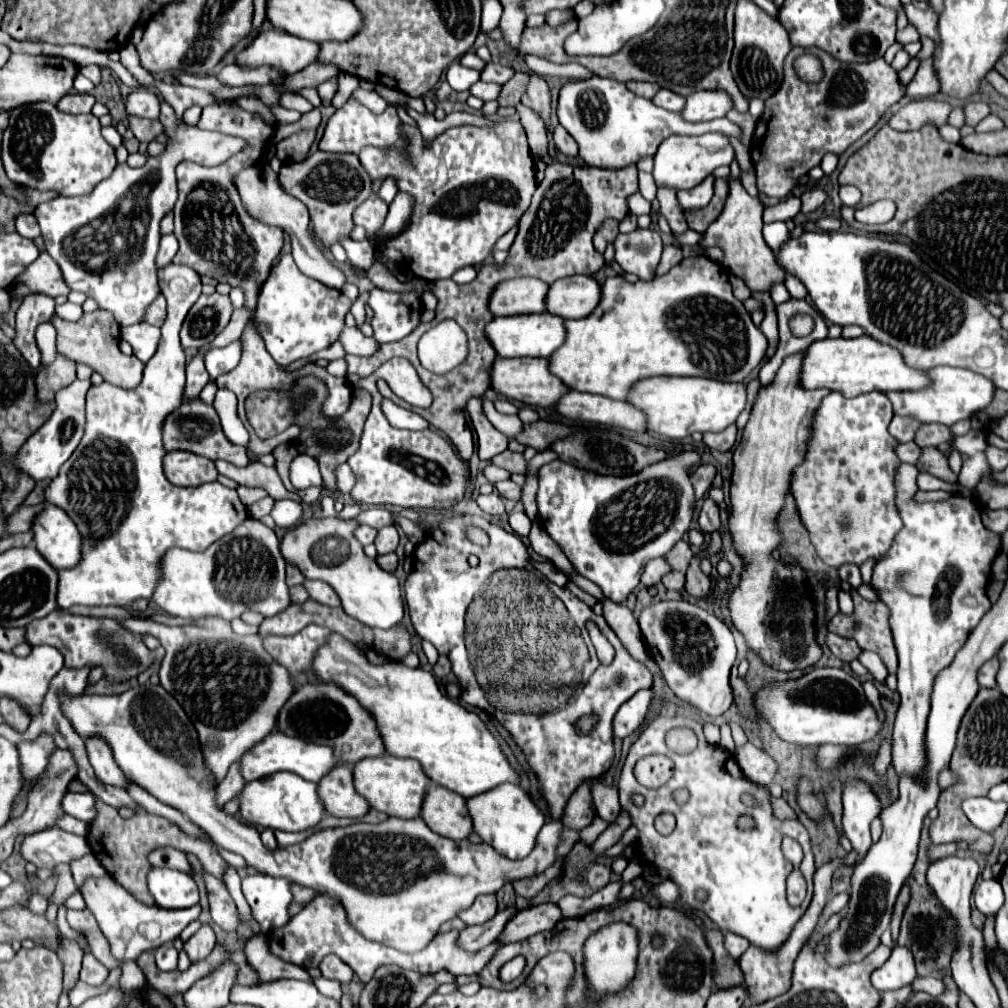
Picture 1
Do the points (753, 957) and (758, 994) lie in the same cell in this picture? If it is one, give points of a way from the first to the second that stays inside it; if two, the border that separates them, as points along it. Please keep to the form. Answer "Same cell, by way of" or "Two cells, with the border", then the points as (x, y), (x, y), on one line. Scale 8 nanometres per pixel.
Same cell, by way of (759, 988)

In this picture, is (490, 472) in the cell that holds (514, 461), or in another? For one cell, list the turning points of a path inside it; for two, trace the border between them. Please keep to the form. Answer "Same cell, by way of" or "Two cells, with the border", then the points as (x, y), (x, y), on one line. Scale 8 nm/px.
Two cells, with the border (492, 464), (495, 464), (496, 466), (502, 467), (504, 468), (504, 470), (513, 473)

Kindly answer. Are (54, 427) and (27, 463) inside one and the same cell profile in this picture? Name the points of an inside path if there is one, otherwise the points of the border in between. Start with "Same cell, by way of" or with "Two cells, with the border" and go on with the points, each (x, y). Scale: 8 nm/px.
Same cell, by way of (38, 455)

